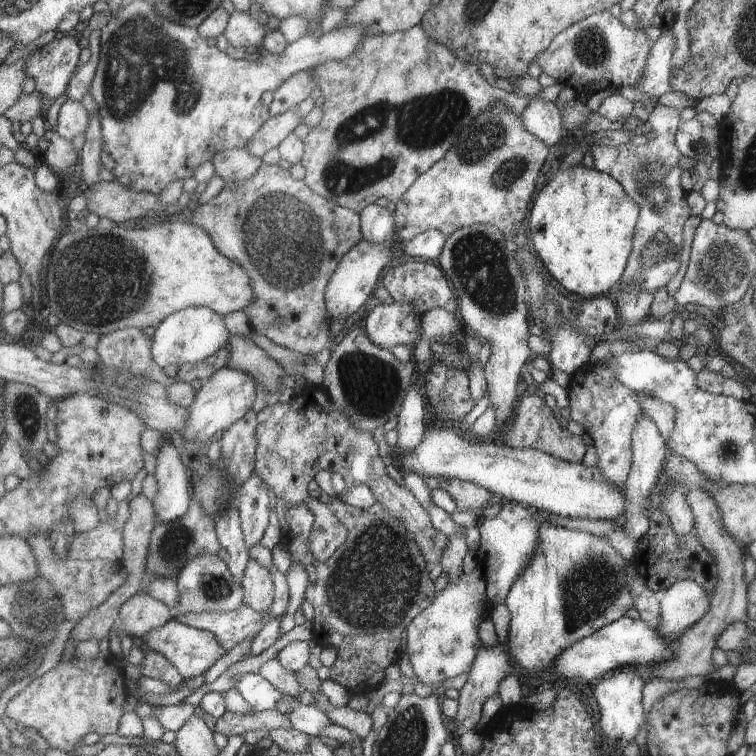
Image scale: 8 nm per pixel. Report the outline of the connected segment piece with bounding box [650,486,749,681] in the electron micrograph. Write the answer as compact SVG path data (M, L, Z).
M702 486L690 487L685 494L692 514L694 514L694 534L706 547L708 554L715 558L715 567L718 571L718 581L715 590L710 595L710 610L706 616L701 618L693 627L690 627L682 635L671 641L672 658L662 660L660 665L650 668L650 679L658 678L665 681L680 681L688 676L707 676L718 670L712 660L712 650L716 648L716 640L719 634L724 632L724 628L732 622L746 623L746 580L744 580L744 570L742 570L742 552L738 544L734 542L734 537L724 526L722 514L720 514L718 503L714 497Z

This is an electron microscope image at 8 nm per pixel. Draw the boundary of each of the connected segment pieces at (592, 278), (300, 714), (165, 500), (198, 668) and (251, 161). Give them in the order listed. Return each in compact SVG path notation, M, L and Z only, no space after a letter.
M584 164L559 170L536 196L526 223L529 244L542 260L546 270L568 290L584 298L607 295L623 277L639 219L640 206L626 194L612 175Z
M296 702L294 710L287 714L291 727L310 737L320 737L320 732L326 726L333 724L326 714L326 707L316 707L316 704L304 705Z
M163 434L163 441L156 455L155 477L158 491L152 502L155 514L160 524L174 522L188 512L191 494L186 475L187 469L180 460L180 452L174 447L167 434Z
M173 618L166 622L164 626L150 630L142 638L146 641L148 648L152 648L152 650L164 655L168 662L173 664L186 680L204 674L227 653L227 650L220 646L218 639L212 632L196 629L185 623L175 621Z
M228 148L213 156L215 175L228 182L244 182L256 176L263 163L261 157L252 156L244 148Z

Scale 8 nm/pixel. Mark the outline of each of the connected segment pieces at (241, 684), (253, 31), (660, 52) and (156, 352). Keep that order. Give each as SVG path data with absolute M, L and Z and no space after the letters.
M258 673L242 674L234 682L233 688L247 699L254 711L276 709L276 704L284 695L271 682L268 682L268 679Z
M235 10L229 15L223 35L228 44L234 48L254 48L254 46L260 47L267 30L267 25L262 26L256 15Z
M673 28L663 29L661 36L652 46L651 53L648 55L647 69L644 70L644 78L635 86L647 94L660 98L662 94L672 91L672 60L675 51L676 37Z
M188 307L165 318L151 337L154 362L163 369L170 365L192 364L203 361L227 346L231 333L224 324L224 316L208 307Z

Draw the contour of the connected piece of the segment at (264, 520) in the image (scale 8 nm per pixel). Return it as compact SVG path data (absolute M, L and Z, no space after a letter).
M258 473L251 475L238 496L239 517L242 519L244 544L250 550L266 536L270 516L270 492Z

